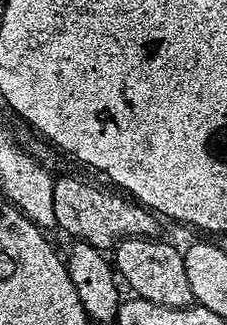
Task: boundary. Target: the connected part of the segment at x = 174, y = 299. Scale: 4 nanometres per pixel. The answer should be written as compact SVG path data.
M159 237L156 239L121 239L118 242L118 246L113 248L112 251L112 266L120 276L121 282L123 284L126 283L131 287L133 294L137 296L137 298L143 299L144 301L152 301L156 305L164 305L165 307L188 307L194 303L194 295L190 291L190 286L188 285L188 269L186 268L186 256L183 254L181 250L177 251L176 248L173 247L170 243L165 243L165 238Z

